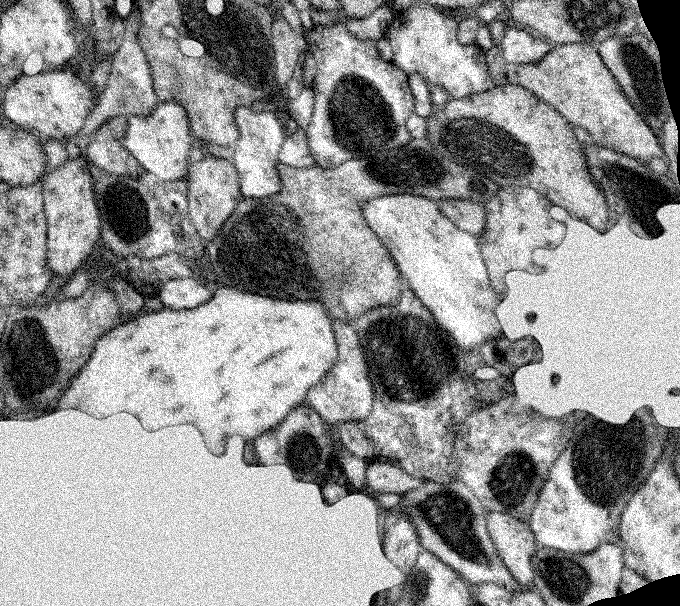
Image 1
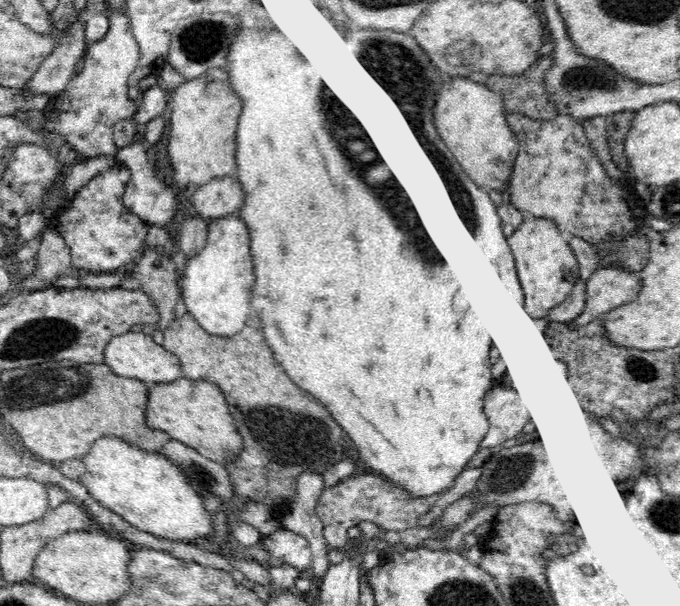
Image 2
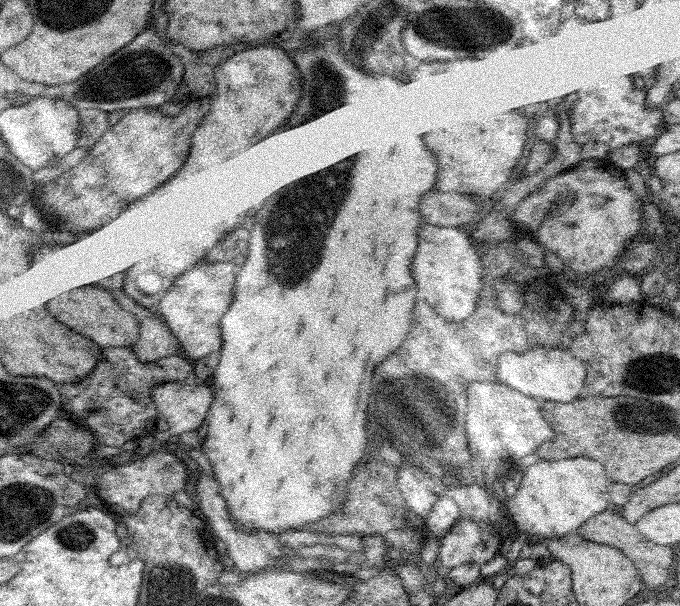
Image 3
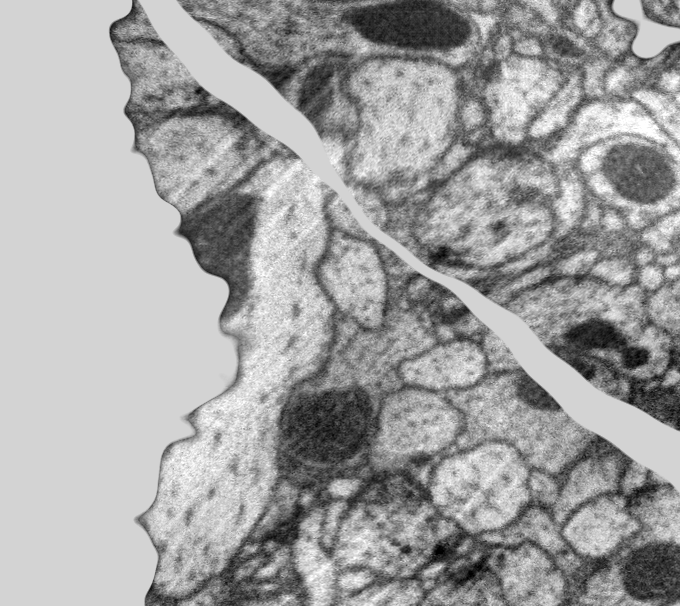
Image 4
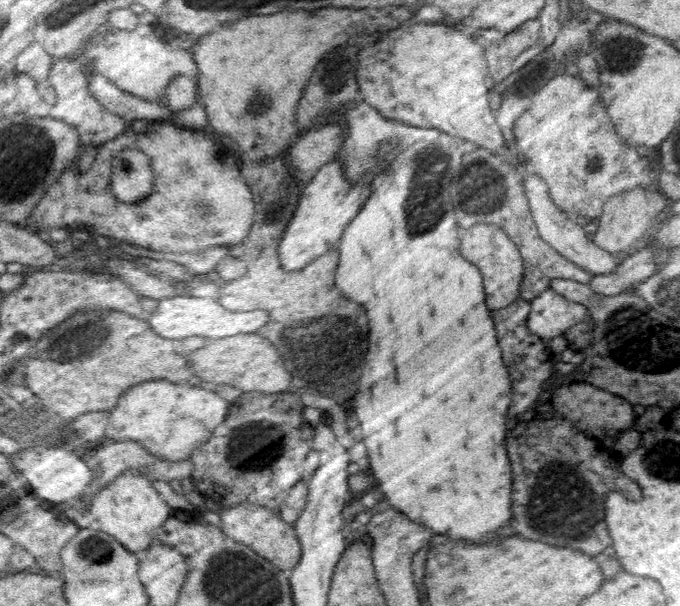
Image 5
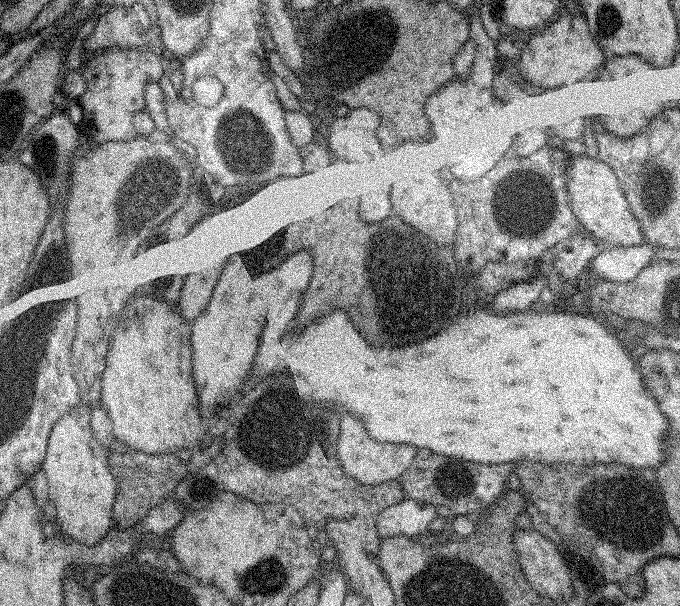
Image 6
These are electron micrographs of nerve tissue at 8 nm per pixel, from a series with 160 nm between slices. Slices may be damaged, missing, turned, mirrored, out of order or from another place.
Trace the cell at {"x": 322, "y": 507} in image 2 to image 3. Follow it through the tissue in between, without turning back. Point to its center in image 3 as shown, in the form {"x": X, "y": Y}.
{"x": 374, "y": 507}

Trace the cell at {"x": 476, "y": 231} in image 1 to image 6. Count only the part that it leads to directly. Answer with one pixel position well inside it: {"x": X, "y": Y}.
{"x": 197, "y": 291}

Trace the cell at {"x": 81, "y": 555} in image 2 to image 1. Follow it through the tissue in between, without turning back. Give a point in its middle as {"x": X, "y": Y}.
{"x": 53, "y": 105}

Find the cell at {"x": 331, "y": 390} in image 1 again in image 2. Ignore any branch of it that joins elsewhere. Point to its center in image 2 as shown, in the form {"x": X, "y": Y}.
{"x": 547, "y": 267}

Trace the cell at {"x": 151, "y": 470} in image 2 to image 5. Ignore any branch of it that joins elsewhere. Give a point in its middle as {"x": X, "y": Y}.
{"x": 170, "y": 419}

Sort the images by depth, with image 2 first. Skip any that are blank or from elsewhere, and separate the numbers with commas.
2, 3, 4, 5, 6, 1

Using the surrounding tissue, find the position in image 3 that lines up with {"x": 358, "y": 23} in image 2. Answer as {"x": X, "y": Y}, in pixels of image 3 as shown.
{"x": 346, "y": 18}

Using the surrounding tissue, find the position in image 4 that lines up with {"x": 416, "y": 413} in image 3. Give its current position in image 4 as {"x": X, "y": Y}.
{"x": 328, "y": 442}

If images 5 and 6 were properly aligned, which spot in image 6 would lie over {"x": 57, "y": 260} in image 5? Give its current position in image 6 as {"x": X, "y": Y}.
{"x": 282, "y": 24}

